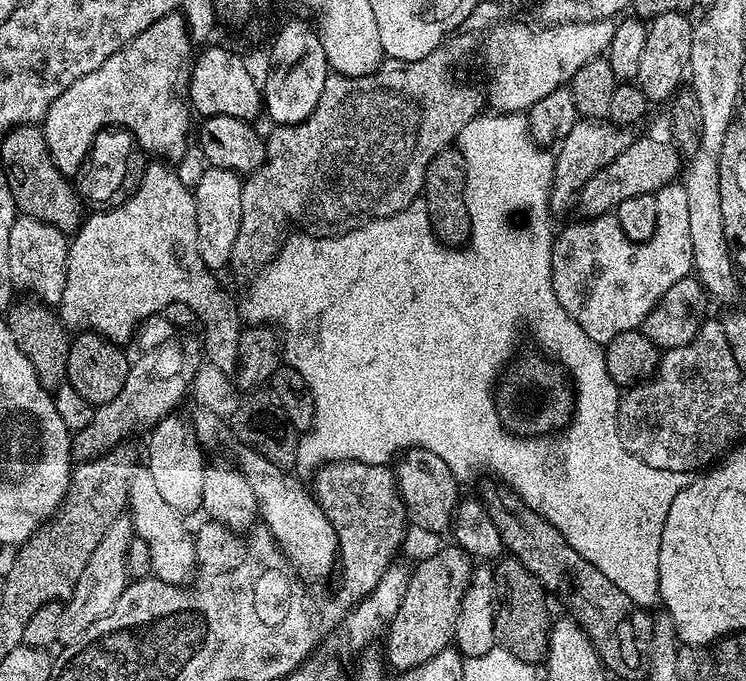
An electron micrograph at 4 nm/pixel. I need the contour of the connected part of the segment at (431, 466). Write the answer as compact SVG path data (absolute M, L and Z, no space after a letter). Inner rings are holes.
M428 448L405 449L399 460L398 466L395 465L394 475L396 484L399 486L400 496L404 502L404 508L407 510L409 523L414 528L416 526L418 529L428 532L440 532L444 529L447 531L453 521L453 515L460 500L460 494L458 494L460 484L453 472L442 462L440 455L434 454Z

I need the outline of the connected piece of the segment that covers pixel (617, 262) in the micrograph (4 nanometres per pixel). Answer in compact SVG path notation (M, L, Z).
M669 186L658 193L658 226L654 230L654 238L645 244L634 244L626 234L622 234L622 226L618 226L615 215L597 216L589 219L588 224L572 224L569 228L559 229L552 241L552 281L554 294L558 294L558 302L562 302L562 310L582 326L582 330L595 344L605 345L618 334L635 332L644 323L644 319L654 310L654 306L682 278L693 271L692 243L690 242L690 213L686 203L684 187Z

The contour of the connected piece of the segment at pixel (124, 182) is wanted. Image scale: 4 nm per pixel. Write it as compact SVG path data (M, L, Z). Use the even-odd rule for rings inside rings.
M110 127L99 132L90 146L84 165L78 173L78 191L81 201L88 200L92 206L117 208L140 184L146 167L146 153L126 128ZM145 159L145 160L144 160ZM80 180L80 184L79 184Z

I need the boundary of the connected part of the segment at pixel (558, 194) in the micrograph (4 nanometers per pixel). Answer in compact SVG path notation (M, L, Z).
M577 120L573 129L560 140L560 152L555 153L556 169L552 189L548 195L548 207L553 213L564 212L571 204L573 207L577 203L582 186L586 186L586 182L590 182L590 178L594 178L594 174L598 174L602 166L614 162L614 158L618 158L618 154L622 154L622 150L626 150L626 146L632 144L634 136L628 132L631 131L627 127L604 120Z

